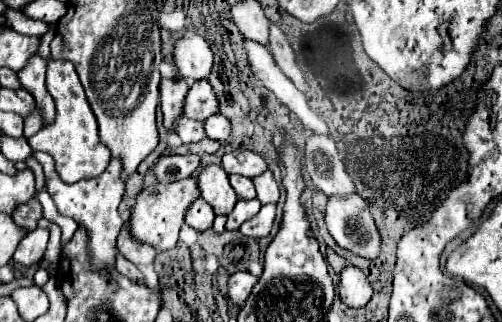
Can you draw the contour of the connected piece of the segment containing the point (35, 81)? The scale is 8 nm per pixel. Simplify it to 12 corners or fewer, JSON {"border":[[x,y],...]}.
{"border":[[30,58],[18,78],[44,112],[54,120],[54,100],[44,86],[46,60]]}

